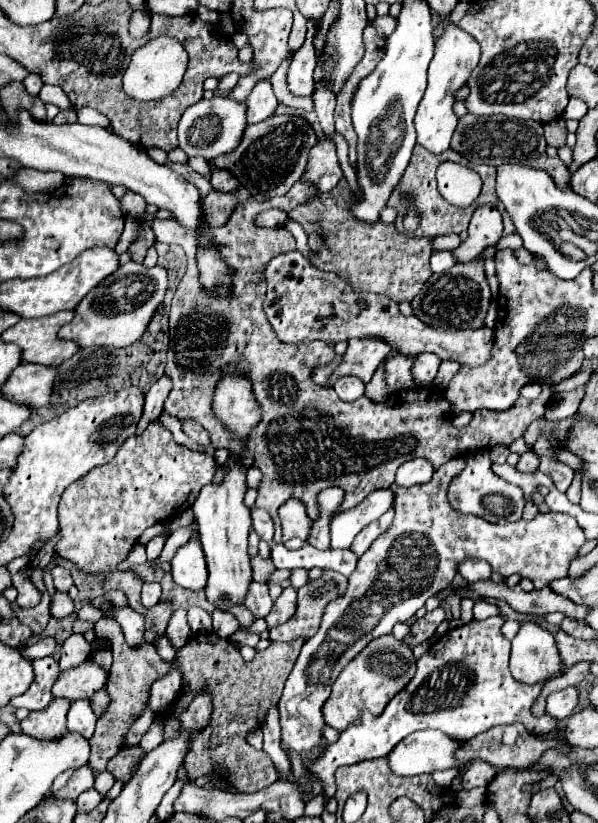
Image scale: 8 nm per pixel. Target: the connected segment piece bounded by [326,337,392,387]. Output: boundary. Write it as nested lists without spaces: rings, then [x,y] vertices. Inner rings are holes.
[[[362,337],[348,341],[348,351],[344,355],[344,361],[342,365],[338,365],[338,369],[334,371],[332,379],[326,385],[332,387],[336,379],[342,375],[356,375],[364,383],[370,383],[376,367],[390,353],[390,349],[392,347],[388,347],[384,339],[376,339],[376,337]]]

